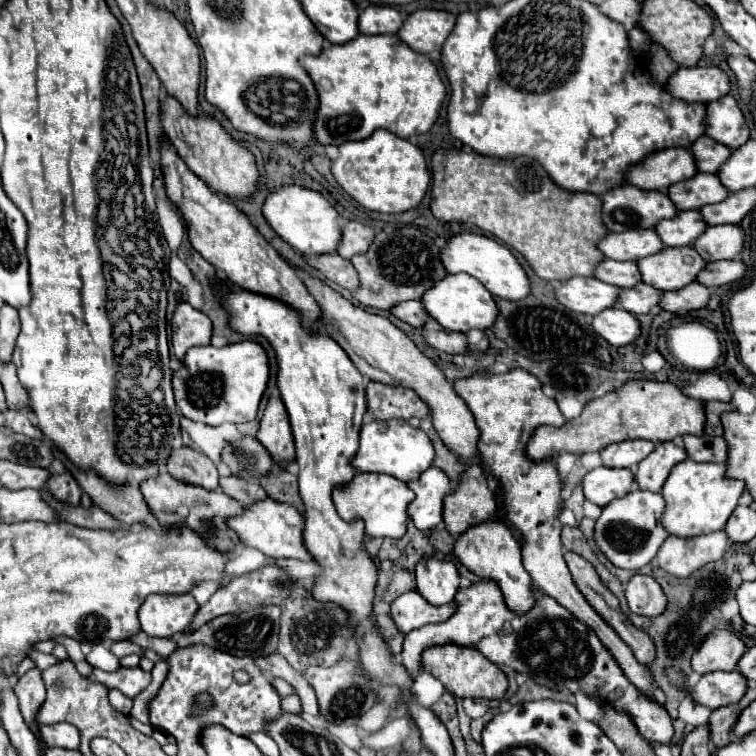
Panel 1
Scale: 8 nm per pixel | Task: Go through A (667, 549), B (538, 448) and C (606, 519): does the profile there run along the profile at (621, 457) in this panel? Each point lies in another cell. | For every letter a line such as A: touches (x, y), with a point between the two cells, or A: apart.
A: apart
B: touches (629, 439)
C: apart

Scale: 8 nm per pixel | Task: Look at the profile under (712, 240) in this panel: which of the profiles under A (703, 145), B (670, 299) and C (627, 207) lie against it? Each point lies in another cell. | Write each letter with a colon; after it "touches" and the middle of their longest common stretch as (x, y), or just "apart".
A: apart
B: apart
C: apart

